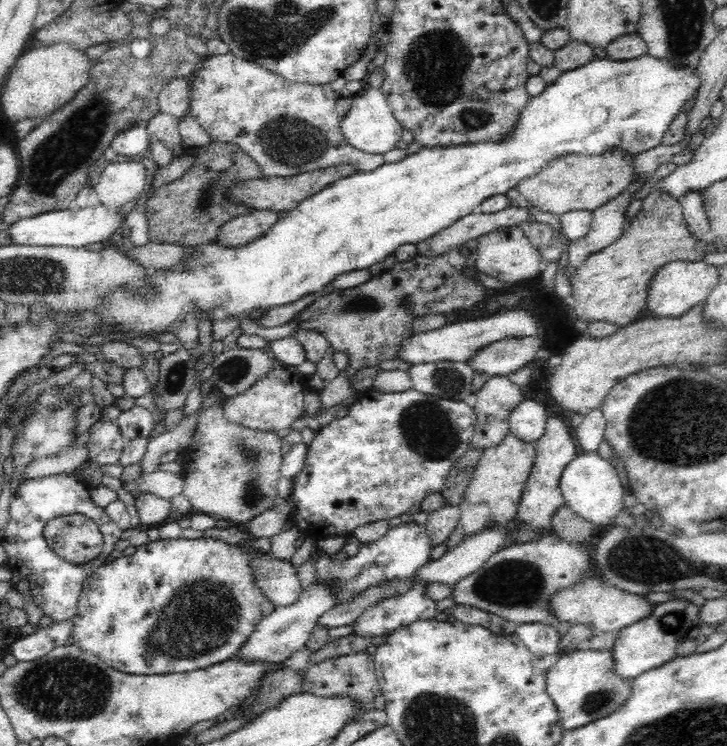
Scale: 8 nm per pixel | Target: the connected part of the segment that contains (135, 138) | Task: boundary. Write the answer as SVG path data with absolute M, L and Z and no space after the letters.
M135 125L125 132L114 136L110 142L110 148L106 152L116 154L118 158L139 159L142 152L149 147L150 134L147 125Z

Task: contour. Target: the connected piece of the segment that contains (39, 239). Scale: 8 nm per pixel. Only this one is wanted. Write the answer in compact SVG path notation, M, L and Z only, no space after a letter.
M102 204L85 207L76 212L70 209L50 211L16 221L9 225L8 235L12 238L12 243L18 245L84 247L102 243L102 240L110 238L118 228L122 228L122 224L125 224L124 217L118 211L118 208L108 208Z

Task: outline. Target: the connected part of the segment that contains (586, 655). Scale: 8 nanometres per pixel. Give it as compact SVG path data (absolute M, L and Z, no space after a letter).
M581 647L564 653L552 668L545 674L547 679L548 694L552 697L552 701L558 709L558 719L564 730L574 730L575 728L584 726L594 720L601 719L612 712L616 712L628 698L633 688L633 680L626 678L623 680L616 675L614 659L612 659L612 649L590 649Z

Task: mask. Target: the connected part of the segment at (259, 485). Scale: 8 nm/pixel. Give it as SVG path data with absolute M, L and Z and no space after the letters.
M214 403L213 405L206 405L201 408L201 411L197 414L197 419L195 420L195 429L192 440L190 444L181 452L184 460L184 466L182 468L182 473L184 475L184 488L183 494L188 498L191 504L192 512L205 514L215 519L226 519L231 522L231 524L237 523L247 523L250 522L255 516L262 514L268 509L272 509L274 506L274 498L278 496L278 480L281 477L281 466L282 466L282 443L283 438L278 436L275 432L266 432L261 430L256 430L248 427L244 427L234 421L228 421L224 417L224 412L222 410L222 403Z

